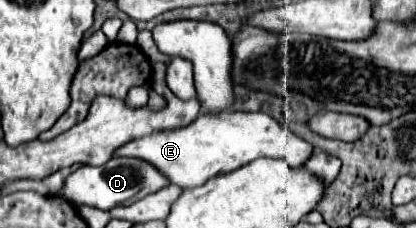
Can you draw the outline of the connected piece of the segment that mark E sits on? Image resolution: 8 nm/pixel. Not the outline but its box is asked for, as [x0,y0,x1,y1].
[114,112,312,188]

